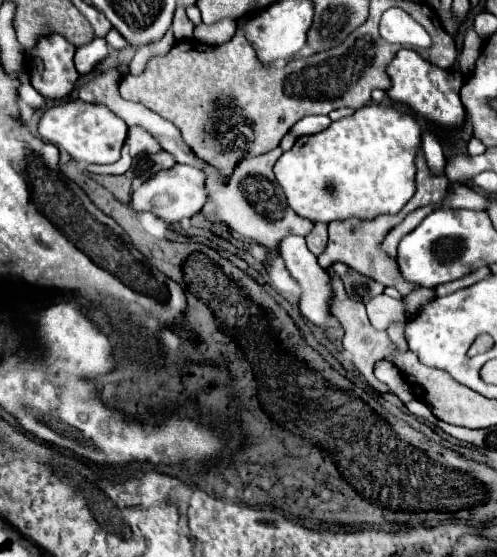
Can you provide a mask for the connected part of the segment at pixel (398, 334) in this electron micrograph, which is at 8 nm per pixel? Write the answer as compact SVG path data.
M392 324L388 328L388 336L392 340L392 344L396 344L398 352L402 352L406 346L404 346L404 324Z

